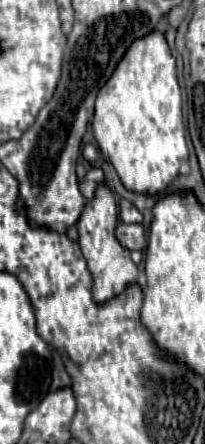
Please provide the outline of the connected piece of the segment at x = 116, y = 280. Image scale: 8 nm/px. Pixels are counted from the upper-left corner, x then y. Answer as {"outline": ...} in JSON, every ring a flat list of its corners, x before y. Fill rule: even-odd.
{"outline":[[100,186,96,190,94,200,84,206,84,212,76,224,78,234,80,234,80,238,78,238,80,250,88,262,88,270,94,278,92,298,96,304,104,304,104,302,112,300,114,296,122,294,138,278,138,268,130,260,130,252,126,248,122,248,114,236,116,224,118,224,118,198,110,192,108,186]]}

